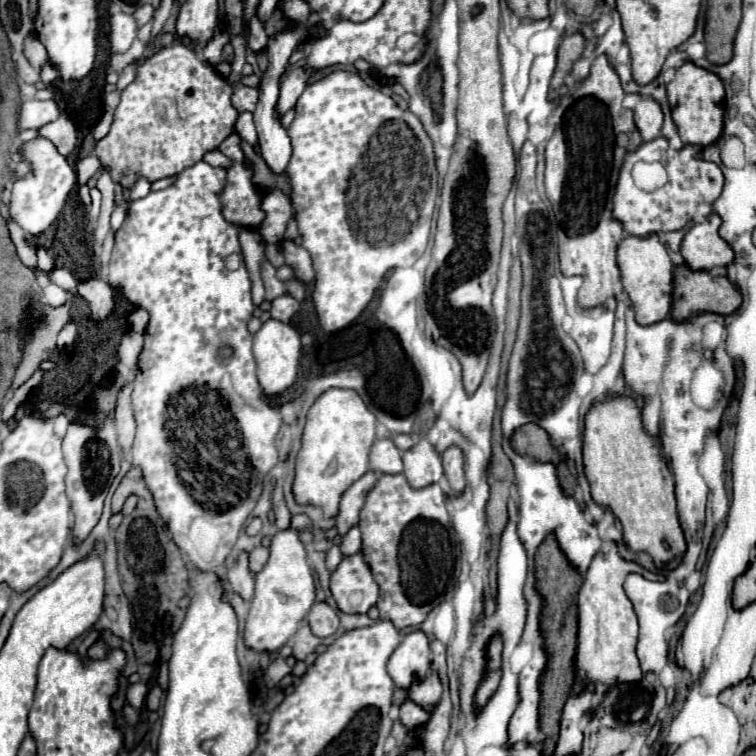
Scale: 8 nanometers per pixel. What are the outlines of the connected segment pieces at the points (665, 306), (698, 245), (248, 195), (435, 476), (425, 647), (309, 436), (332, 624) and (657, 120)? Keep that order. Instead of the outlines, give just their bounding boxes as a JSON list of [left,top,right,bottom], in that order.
[[617,236,673,326],[681,214,733,270],[219,132,263,228],[403,438,443,488],[387,630,431,688],[293,388,377,518],[307,602,339,638],[633,98,663,142]]

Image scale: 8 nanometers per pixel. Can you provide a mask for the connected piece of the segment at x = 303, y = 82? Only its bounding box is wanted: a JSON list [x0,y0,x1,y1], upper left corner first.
[277,68,307,118]

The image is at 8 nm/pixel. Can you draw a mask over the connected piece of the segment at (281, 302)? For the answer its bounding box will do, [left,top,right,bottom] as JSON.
[271,296,299,322]

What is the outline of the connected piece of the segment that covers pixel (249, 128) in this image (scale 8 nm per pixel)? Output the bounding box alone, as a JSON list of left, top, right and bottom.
[235,112,257,144]

